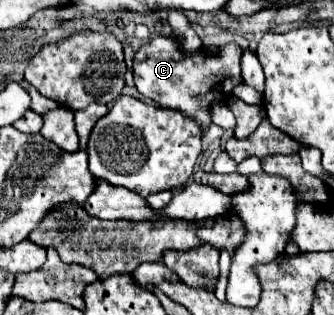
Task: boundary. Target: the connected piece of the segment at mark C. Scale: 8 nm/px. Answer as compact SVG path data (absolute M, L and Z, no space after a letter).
M156 37L154 41L150 41L150 45L144 45L136 53L134 83L144 97L154 99L162 107L182 111L184 115L194 119L202 127L202 131L208 131L212 103L222 103L224 97L228 99L232 87L240 83L240 57L242 51L234 43L222 47L218 55L208 55L202 51L182 55L174 37Z

